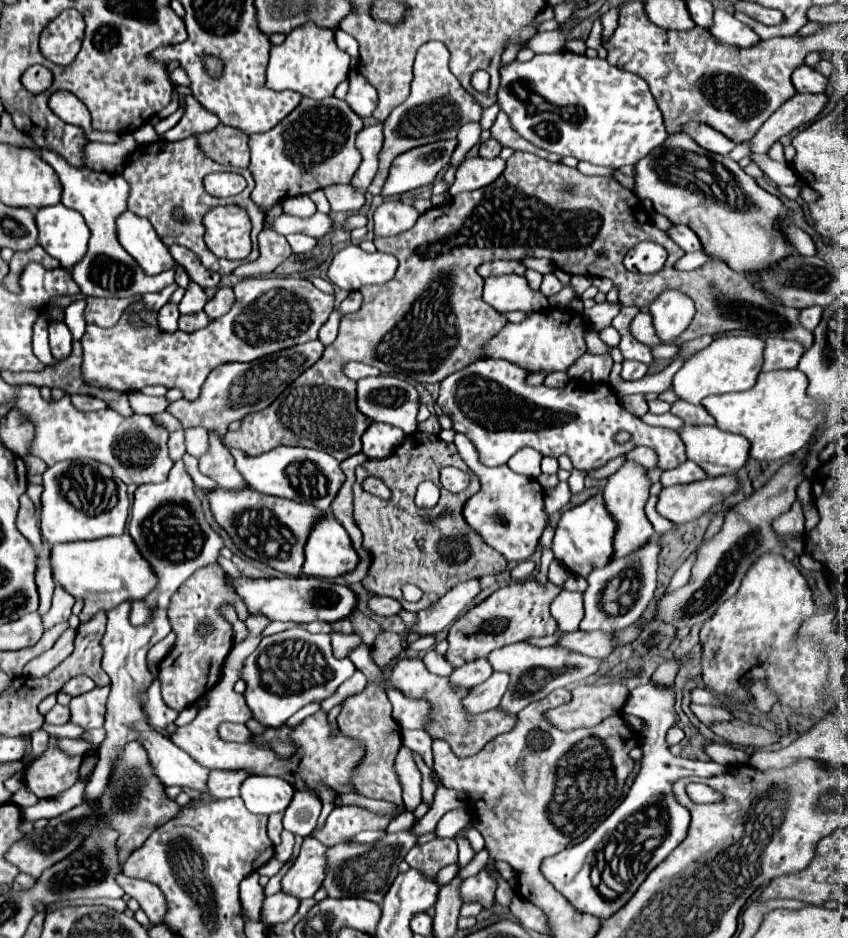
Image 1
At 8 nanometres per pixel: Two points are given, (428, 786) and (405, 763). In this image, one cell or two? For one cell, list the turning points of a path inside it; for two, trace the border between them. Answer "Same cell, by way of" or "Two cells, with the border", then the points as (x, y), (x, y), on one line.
Two cells, with the border (412, 752), (413, 758), (423, 776), (421, 784), (421, 802)

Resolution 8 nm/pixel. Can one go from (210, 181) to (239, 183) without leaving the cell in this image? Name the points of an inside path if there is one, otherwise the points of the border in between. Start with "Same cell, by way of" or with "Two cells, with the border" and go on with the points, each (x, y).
Same cell, by way of (225, 183)

